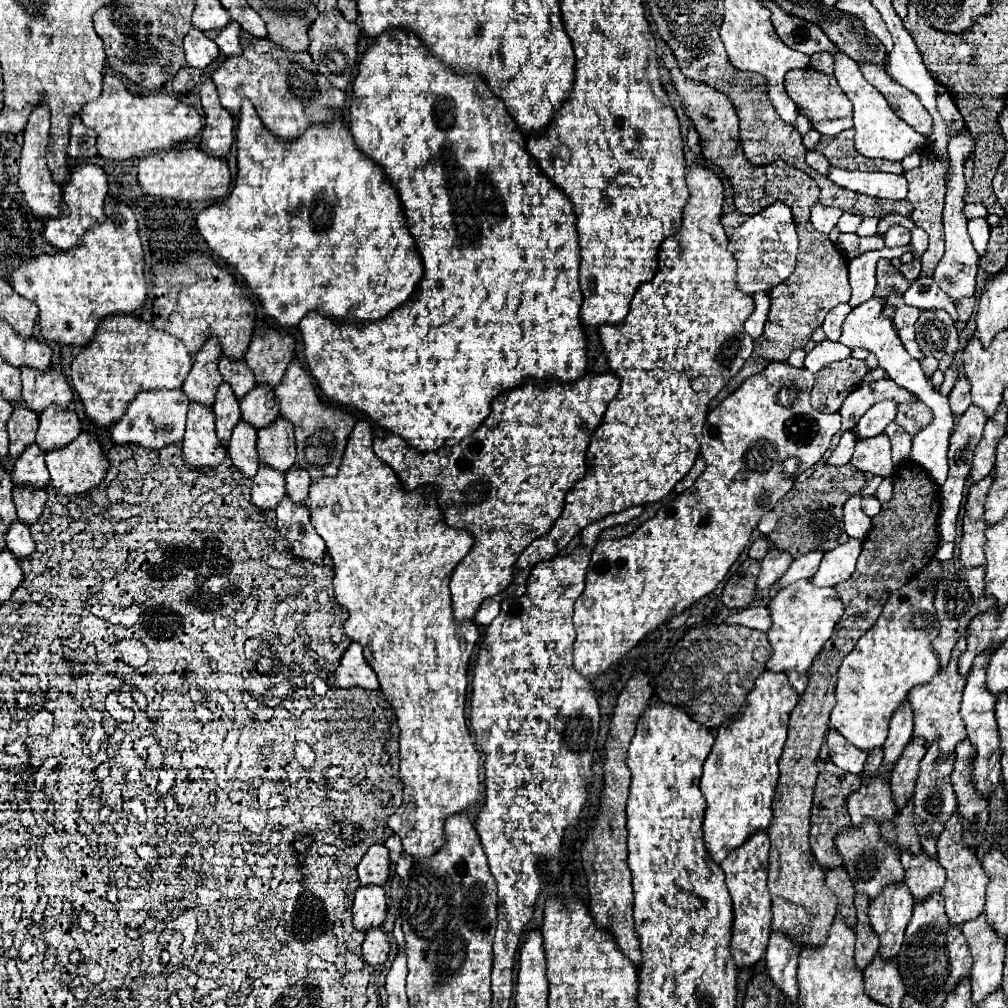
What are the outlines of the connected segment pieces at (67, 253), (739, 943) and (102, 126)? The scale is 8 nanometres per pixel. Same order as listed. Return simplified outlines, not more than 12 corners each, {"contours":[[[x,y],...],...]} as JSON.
{"contours":[[[132,208],[10,268],[44,340],[84,346],[146,300]],[[754,832],[722,862],[734,902],[732,958],[768,946],[770,840]],[[116,74],[80,118],[98,154],[128,160],[192,140],[202,118]]]}

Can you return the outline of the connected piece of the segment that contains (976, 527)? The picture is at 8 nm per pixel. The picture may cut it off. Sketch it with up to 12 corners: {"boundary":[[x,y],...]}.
{"boundary":[[994,470],[968,492],[960,560],[984,566],[984,500]]}

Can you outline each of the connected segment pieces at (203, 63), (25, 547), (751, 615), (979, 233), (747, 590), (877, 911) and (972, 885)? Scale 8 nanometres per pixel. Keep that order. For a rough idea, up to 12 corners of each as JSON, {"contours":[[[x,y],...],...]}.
{"contours":[[[192,28],[184,36],[186,64],[206,68],[218,46]],[[14,520],[6,534],[6,548],[16,558],[34,552],[28,524]],[[764,606],[730,614],[726,624],[742,624],[746,628],[768,632],[770,620]],[[984,218],[968,220],[968,236],[982,258],[990,226]],[[746,558],[726,580],[726,606],[748,606],[760,562]],[[904,882],[870,904],[880,954],[896,958],[914,898]],[[958,812],[938,836],[950,924],[984,910],[988,874],[962,840]]]}

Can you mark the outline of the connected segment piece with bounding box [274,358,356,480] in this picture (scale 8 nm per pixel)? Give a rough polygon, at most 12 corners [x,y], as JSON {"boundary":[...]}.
{"boundary":[[294,358],[274,388],[296,428],[296,464],[334,476],[356,424]]}

